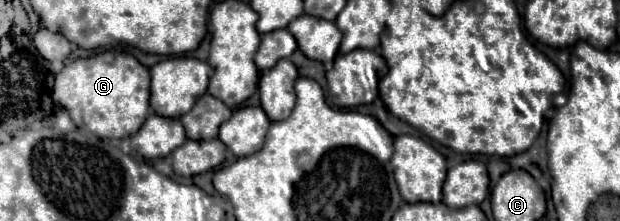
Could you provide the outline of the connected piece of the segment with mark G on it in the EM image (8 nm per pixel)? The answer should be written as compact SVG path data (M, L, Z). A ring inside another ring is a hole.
M105 50L89 58L77 58L65 64L53 86L53 102L65 108L79 130L99 138L133 136L149 114L149 70L129 52Z

